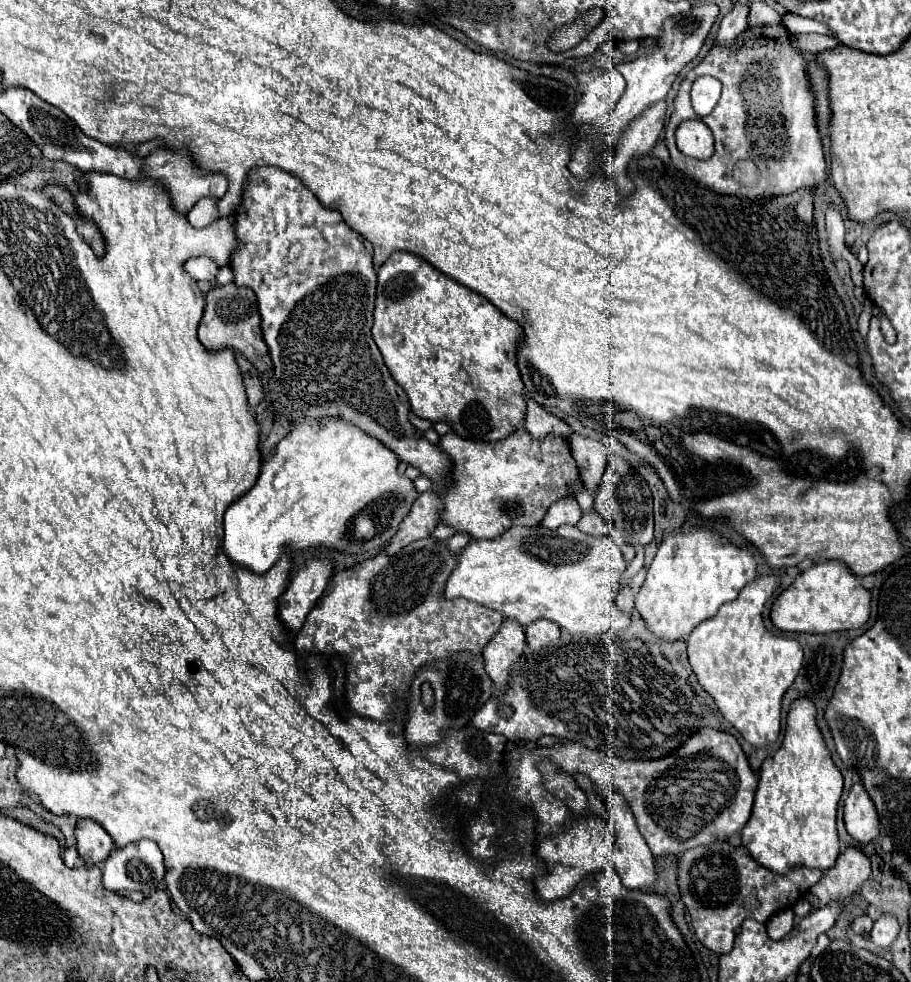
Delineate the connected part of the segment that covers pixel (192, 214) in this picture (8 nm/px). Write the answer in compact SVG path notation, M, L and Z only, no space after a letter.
M200 199L186 215L192 227L206 227L216 219L216 201L214 199Z

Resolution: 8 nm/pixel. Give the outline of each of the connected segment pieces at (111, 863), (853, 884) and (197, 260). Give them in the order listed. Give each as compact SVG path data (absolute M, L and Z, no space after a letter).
M138 841L116 847L102 863L104 887L108 891L150 891L152 879L164 879L164 855L154 841Z
M846 847L838 859L836 865L830 867L816 883L806 899L812 903L812 907L824 907L832 899L846 897L846 893L854 893L866 879L870 877L870 859L860 847Z
M192 257L186 261L186 271L196 281L212 281L218 273L218 265L210 257Z

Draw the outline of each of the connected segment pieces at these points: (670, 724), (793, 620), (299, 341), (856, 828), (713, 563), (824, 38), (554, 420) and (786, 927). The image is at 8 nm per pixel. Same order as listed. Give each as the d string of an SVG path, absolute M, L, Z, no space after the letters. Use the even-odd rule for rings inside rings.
M616 633L574 635L574 641L546 647L546 651L530 651L526 645L522 657L512 667L506 691L492 697L474 715L472 725L514 741L536 741L542 735L554 735L622 759L662 759L670 755L670 751L676 751L690 735L694 735L694 731L702 729L704 707L698 703L698 695L690 679L696 677L688 663L684 643L678 643L674 659L668 659L656 641L646 643L640 637ZM500 703L510 703L514 707L514 715L510 719L496 715Z
M816 563L796 577L796 581L778 595L772 605L772 623L782 631L794 633L832 633L858 629L870 619L870 591L862 587L860 579L842 563Z
M258 167L242 189L242 203L234 215L238 247L230 257L230 269L236 285L254 289L262 315L262 333L270 347L274 375L270 379L270 401L278 415L294 421L300 415L344 417L392 449L400 461L406 461L430 477L434 483L450 483L450 457L426 441L410 421L410 405L404 389L392 379L382 355L372 339L372 311L376 293L376 269L372 265L372 245L360 233L350 229L338 211L318 203L300 179L274 169Z
M862 781L852 785L844 801L844 821L848 833L860 845L870 843L878 835L880 819L874 801L870 799L870 795L866 795L866 789L862 787Z
M704 527L672 531L664 535L658 553L648 567L646 579L635 598L635 606L656 637L674 641L716 615L722 603L738 597L740 589L756 577L754 555L736 547L720 533Z
M796 35L794 41L798 41L798 45L794 47L800 47L802 53L820 53L824 49L834 49L836 45L840 45L840 41L830 35Z
M528 399L528 403L526 403L526 419L524 421L526 421L524 427L530 431L530 435L534 439L542 439L548 433L558 433L564 439L568 439L572 435L572 429L560 417L548 413L534 399Z
M794 909L780 911L766 925L768 925L768 935L778 941L782 935L788 935L792 931L792 925L794 925Z

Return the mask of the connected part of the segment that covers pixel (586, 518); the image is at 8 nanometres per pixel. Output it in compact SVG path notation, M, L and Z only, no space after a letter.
M592 511L592 513L584 513L582 515L582 519L578 521L578 529L588 533L588 535L600 537L600 535L608 535L612 527L596 511Z

